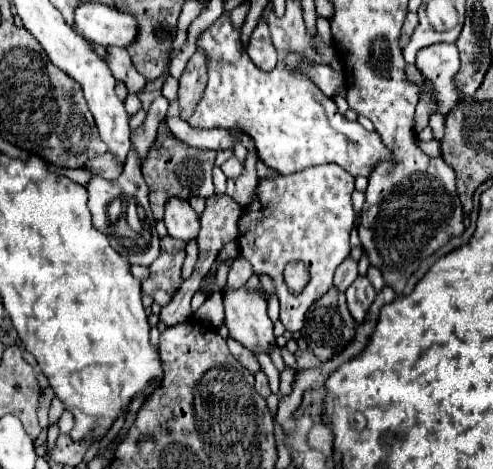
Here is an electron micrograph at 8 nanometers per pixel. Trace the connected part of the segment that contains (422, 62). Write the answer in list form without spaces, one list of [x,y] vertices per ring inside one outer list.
[[[439,43],[431,45],[427,49],[421,49],[417,53],[415,65],[425,75],[425,79],[431,79],[435,85],[435,99],[437,99],[437,111],[441,115],[447,115],[453,105],[459,103],[463,97],[455,85],[453,75],[459,71],[459,51],[455,43]]]

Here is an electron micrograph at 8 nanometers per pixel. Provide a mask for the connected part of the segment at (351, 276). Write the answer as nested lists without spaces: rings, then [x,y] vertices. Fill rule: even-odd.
[[[349,255],[339,267],[337,267],[337,271],[335,271],[335,287],[339,289],[339,291],[345,291],[353,281],[355,281],[355,277],[357,277],[359,273],[357,273],[357,261]]]

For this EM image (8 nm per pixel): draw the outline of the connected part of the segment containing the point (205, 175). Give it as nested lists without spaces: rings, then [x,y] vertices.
[[[157,139],[155,145],[151,145],[145,161],[141,163],[143,177],[149,185],[149,203],[155,219],[163,217],[163,205],[167,197],[211,197],[213,195],[213,161],[215,161],[215,151],[211,149],[197,149],[191,147],[179,139]]]

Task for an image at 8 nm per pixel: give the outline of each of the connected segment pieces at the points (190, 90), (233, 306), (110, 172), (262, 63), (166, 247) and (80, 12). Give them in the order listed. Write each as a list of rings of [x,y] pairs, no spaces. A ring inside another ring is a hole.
[[[197,51],[197,53],[189,59],[189,63],[187,63],[187,67],[185,67],[185,71],[183,71],[181,79],[179,79],[181,119],[187,121],[187,119],[193,115],[197,103],[201,101],[201,95],[203,95],[205,87],[207,87],[205,57]]]
[[[247,285],[239,289],[223,291],[225,305],[225,325],[229,335],[241,341],[247,349],[269,351],[269,345],[275,341],[273,321],[267,315],[267,301],[247,289]]]
[[[103,153],[103,155],[95,157],[95,161],[89,161],[87,167],[93,171],[93,175],[99,175],[109,181],[115,181],[123,171],[123,165],[115,159],[113,153]]]
[[[259,21],[259,25],[255,27],[255,31],[253,31],[251,39],[249,39],[249,45],[247,45],[247,55],[263,71],[271,71],[275,67],[277,51],[275,51],[275,47],[271,43],[269,29],[267,29],[265,21]]]
[[[171,235],[161,237],[161,253],[149,267],[151,275],[145,281],[141,281],[143,295],[153,297],[155,303],[169,303],[183,283],[181,275],[183,259],[185,259],[185,241],[173,239]]]
[[[81,1],[75,7],[75,31],[97,45],[127,47],[135,39],[135,19],[99,1]]]

